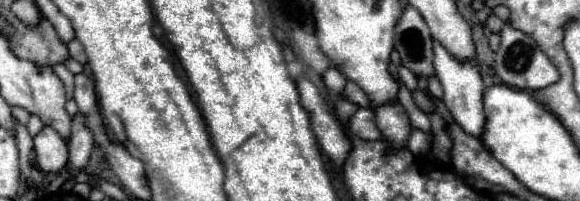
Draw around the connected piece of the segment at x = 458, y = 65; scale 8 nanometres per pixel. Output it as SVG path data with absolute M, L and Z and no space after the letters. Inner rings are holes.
M432 41L434 51L434 71L444 87L442 101L446 103L448 111L452 113L454 121L470 135L480 137L484 129L484 109L482 109L482 95L484 95L484 83L478 73L478 67L472 59L456 59L452 57L438 41Z

